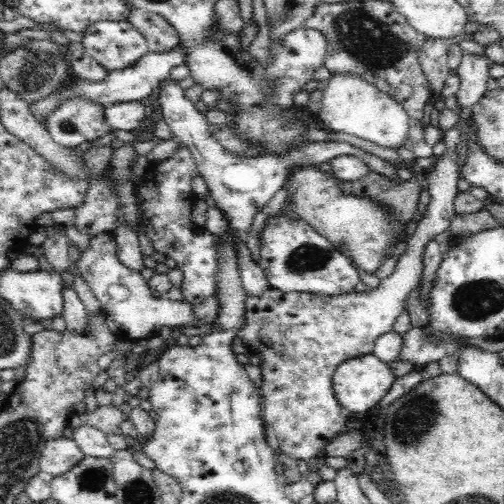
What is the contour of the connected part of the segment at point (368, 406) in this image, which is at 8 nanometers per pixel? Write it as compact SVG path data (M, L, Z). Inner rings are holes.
M373 353L345 360L333 372L331 382L333 391L347 414L366 413L373 410L390 390L392 383L397 378L392 373L388 363L380 360Z

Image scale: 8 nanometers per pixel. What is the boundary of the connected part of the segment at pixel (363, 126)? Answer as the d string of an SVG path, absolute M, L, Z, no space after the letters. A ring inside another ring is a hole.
M331 74L323 90L322 106L318 113L326 129L336 133L348 133L371 141L382 148L404 147L409 132L410 115L406 109L377 86L351 74Z

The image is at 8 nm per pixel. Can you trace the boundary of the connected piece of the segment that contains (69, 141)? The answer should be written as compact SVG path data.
M64 98L48 116L46 128L57 144L75 148L113 130L106 122L104 109L85 98Z

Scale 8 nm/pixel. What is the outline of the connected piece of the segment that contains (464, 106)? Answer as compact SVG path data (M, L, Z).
M465 54L463 56L457 68L461 83L455 96L465 116L470 117L472 106L476 106L476 102L484 96L490 68L491 62L484 55Z

